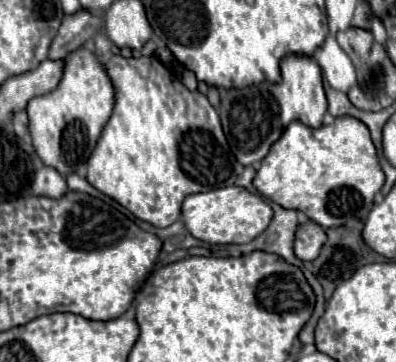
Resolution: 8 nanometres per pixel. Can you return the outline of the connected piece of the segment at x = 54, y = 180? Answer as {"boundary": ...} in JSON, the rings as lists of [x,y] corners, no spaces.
{"boundary":[[[42,167],[34,173],[32,183],[30,183],[30,193],[36,197],[52,197],[58,199],[66,193],[66,181],[64,177],[52,169],[52,167]]]}

